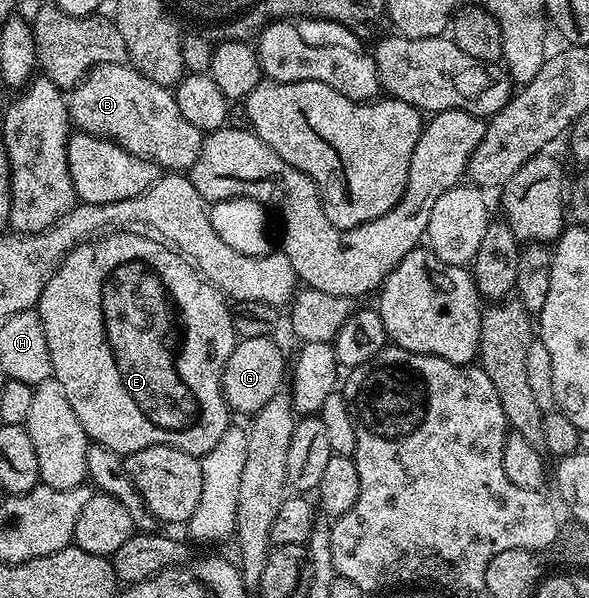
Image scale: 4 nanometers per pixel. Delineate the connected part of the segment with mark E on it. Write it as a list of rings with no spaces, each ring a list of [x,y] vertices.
[[[111,231],[98,239],[80,243],[59,262],[50,279],[39,296],[37,312],[41,319],[41,327],[45,327],[45,343],[49,343],[49,359],[53,379],[61,383],[69,404],[77,419],[81,419],[81,427],[85,427],[88,438],[96,445],[109,447],[109,451],[121,454],[136,453],[150,445],[171,445],[175,449],[185,451],[189,455],[202,459],[229,428],[229,410],[227,400],[223,398],[223,372],[229,355],[235,350],[235,328],[231,322],[232,306],[215,286],[203,278],[202,273],[184,259],[170,244],[156,239],[154,236],[142,237],[139,231]]]

